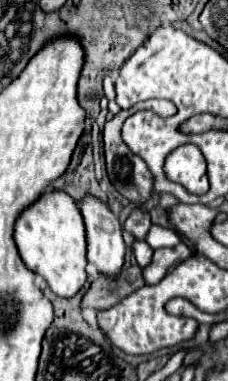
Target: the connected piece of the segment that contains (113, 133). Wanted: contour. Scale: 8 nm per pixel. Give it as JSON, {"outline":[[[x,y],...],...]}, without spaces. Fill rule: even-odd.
{"outline":[[[146,100],[146,102],[138,102],[134,104],[132,108],[128,110],[120,110],[112,120],[106,122],[104,126],[104,158],[106,158],[106,172],[108,172],[108,178],[110,182],[114,184],[114,188],[124,196],[128,198],[130,202],[136,202],[136,204],[146,204],[150,198],[152,198],[152,192],[154,192],[154,176],[152,172],[148,170],[146,162],[142,158],[138,158],[136,154],[130,152],[130,148],[124,144],[122,136],[120,136],[120,130],[122,130],[122,124],[128,116],[132,116],[134,112],[138,110],[154,110],[156,114],[160,116],[168,116],[168,102],[166,100]]]}

